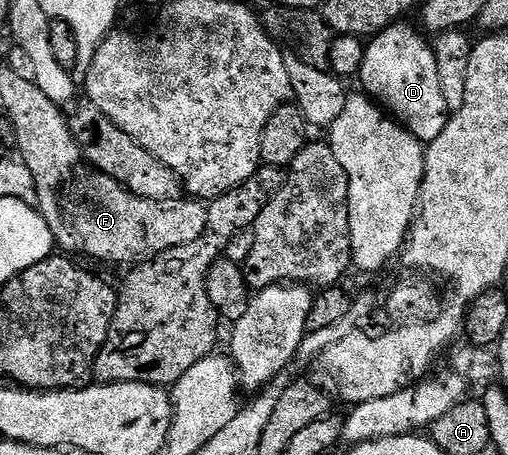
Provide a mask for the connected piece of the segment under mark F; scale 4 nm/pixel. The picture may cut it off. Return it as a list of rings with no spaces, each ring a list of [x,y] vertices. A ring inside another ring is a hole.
[[[88,170],[85,176],[79,176],[67,185],[66,216],[79,247],[84,247],[94,259],[104,264],[143,264],[166,250],[174,250],[174,246],[186,246],[186,242],[202,238],[208,229],[208,204],[205,201],[181,198],[174,202],[150,202],[138,198],[101,172]]]

